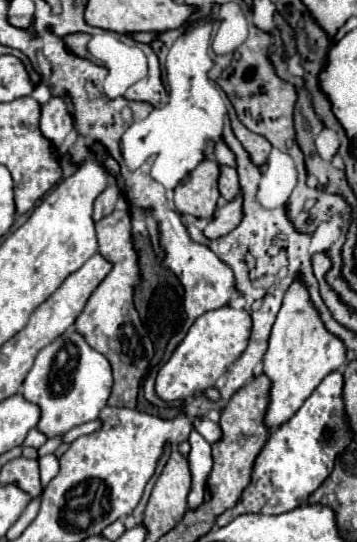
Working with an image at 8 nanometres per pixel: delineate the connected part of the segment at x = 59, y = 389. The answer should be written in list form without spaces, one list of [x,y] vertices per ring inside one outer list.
[[[67,329],[39,351],[35,365],[25,377],[23,395],[27,401],[41,407],[41,421],[37,429],[47,437],[55,437],[59,433],[67,433],[75,425],[97,419],[101,409],[107,405],[111,387],[113,375],[107,357],[91,349],[77,329]]]

